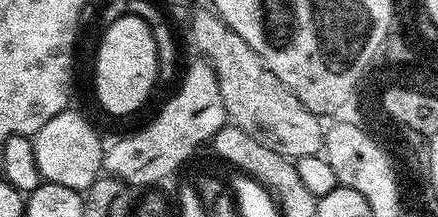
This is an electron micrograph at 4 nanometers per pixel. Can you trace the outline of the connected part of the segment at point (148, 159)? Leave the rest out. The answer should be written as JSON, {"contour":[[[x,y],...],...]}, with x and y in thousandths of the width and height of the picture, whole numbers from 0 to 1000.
{"contour":[[[450,290],[425,336],[413,336],[416,392],[409,396],[406,429],[363,507],[361,539],[336,590],[324,590],[240,687],[233,724],[240,806],[279,829],[306,876],[361,857],[370,825],[395,816],[395,793],[468,645],[470,659],[486,650],[489,622],[518,585],[521,539],[511,507],[511,452],[502,452],[502,378],[493,378],[493,341],[479,295]]]}

